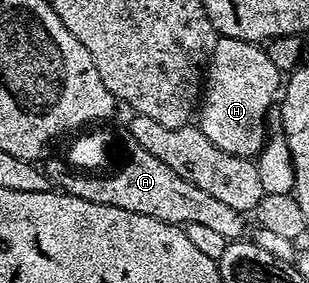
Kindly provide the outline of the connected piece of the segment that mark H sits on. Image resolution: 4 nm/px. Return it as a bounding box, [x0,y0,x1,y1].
[198,37,282,157]

